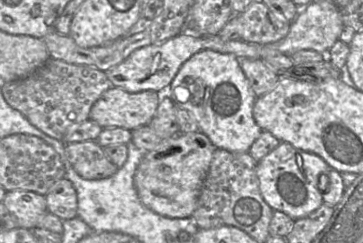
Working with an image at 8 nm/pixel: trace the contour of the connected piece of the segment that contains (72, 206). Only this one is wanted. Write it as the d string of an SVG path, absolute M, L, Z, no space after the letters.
M67 178L57 181L45 195L47 211L61 220L77 216L78 200L76 190Z

